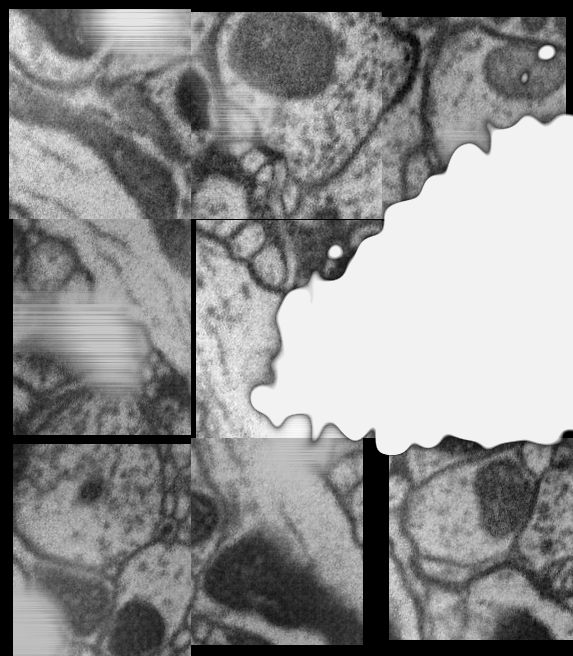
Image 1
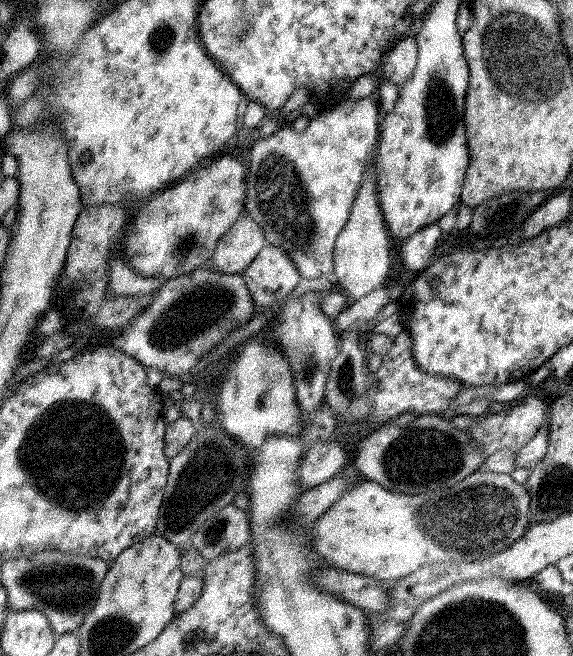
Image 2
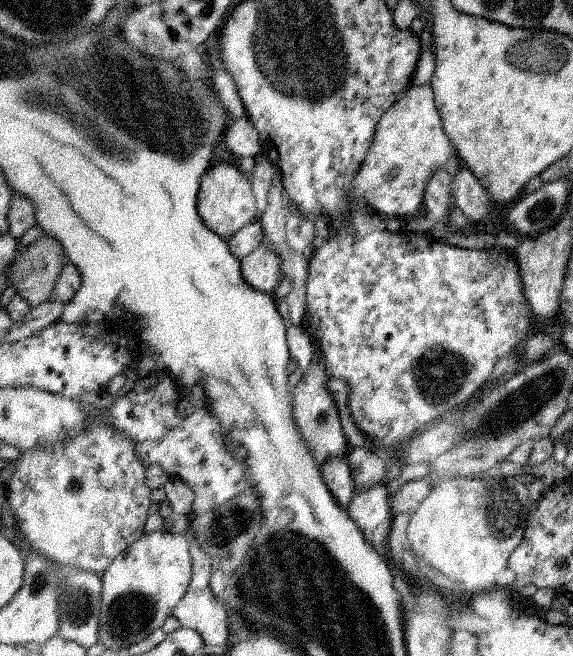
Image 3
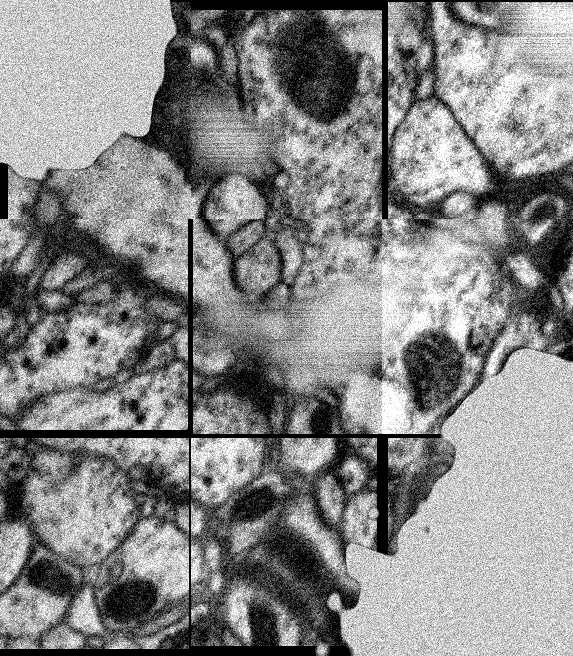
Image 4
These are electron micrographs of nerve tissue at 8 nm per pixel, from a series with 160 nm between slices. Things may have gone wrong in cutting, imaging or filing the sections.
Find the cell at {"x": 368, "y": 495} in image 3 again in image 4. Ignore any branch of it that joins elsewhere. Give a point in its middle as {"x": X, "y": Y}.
{"x": 361, "y": 519}

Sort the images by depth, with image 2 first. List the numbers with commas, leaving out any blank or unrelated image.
2, 1, 3, 4

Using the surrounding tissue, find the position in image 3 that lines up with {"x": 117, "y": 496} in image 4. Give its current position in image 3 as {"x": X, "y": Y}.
{"x": 120, "y": 504}

